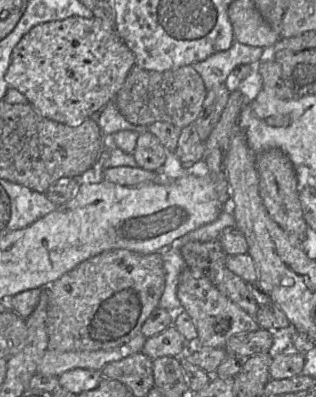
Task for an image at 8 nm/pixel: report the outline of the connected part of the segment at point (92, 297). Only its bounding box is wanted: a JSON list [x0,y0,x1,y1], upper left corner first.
[46,249,165,351]

